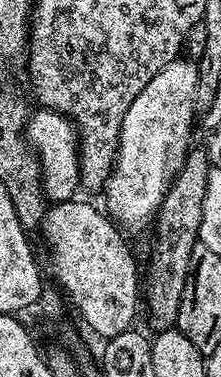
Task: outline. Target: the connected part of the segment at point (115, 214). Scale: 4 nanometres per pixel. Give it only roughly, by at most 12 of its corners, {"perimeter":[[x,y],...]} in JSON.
{"perimeter":[[197,66],[129,105],[105,188],[124,232],[159,212],[189,150]]}

